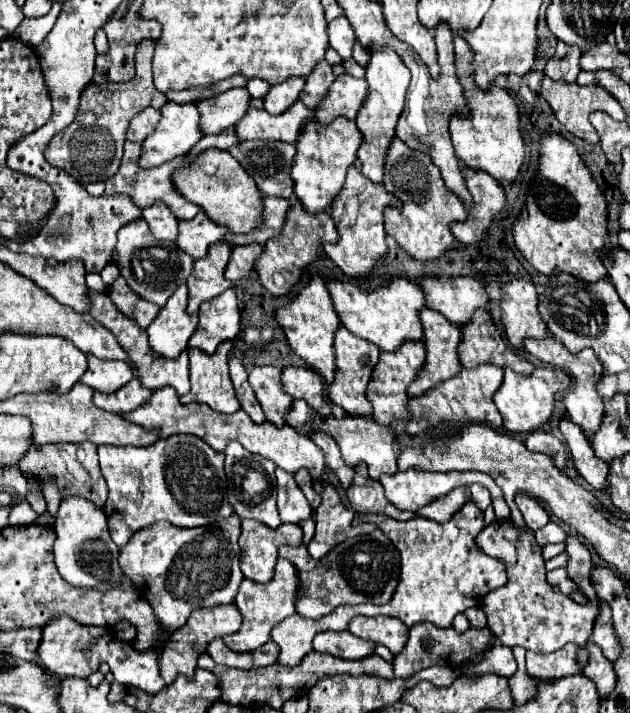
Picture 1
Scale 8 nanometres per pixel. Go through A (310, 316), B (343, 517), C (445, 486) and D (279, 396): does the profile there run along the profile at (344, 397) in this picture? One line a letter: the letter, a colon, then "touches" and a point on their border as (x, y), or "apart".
A: touches (335, 355)
B: apart
C: apart
D: apart

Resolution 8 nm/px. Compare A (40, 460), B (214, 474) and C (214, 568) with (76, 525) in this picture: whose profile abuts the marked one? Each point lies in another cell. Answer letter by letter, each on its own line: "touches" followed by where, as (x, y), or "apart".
A: touches (85, 498)
B: touches (108, 528)
C: touches (118, 563)

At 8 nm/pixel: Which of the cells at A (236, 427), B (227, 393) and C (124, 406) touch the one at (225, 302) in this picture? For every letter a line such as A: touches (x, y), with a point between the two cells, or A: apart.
A: apart
B: touches (209, 353)
C: apart

